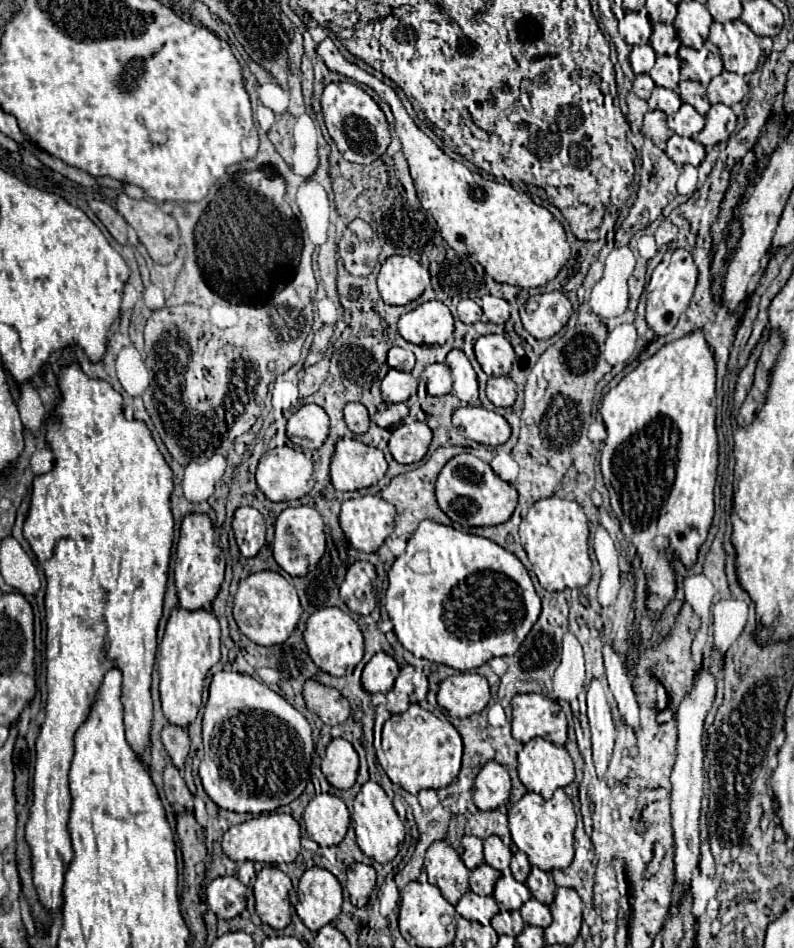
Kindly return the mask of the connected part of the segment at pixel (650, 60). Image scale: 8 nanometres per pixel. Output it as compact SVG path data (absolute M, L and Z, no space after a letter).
M644 44L644 46L634 46L632 52L630 52L630 64L632 64L632 70L634 74L644 74L644 72L650 72L652 66L654 66L654 50L650 44Z

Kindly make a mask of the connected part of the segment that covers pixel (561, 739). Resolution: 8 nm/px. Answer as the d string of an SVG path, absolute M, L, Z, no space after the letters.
M516 694L512 698L512 736L530 742L540 736L556 746L566 742L566 716L560 704L542 694Z

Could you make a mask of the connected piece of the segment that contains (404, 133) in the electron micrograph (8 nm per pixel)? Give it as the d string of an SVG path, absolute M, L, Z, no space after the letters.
M326 38L318 44L318 56L328 66L328 70L352 78L358 84L370 86L390 108L396 120L396 136L402 142L402 152L410 164L410 174L420 198L420 204L430 212L440 228L442 238L450 248L460 254L472 254L496 282L520 286L520 288L538 288L546 286L568 262L570 244L562 224L542 206L534 204L524 192L514 190L510 184L500 184L484 180L480 174L468 170L462 162L446 156L408 116L396 92L364 72L356 64L348 62L334 42Z

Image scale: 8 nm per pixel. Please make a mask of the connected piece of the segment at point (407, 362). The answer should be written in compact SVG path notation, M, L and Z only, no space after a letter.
M394 346L388 352L388 364L390 364L390 368L410 372L414 368L414 354L410 350L404 350L404 348Z

